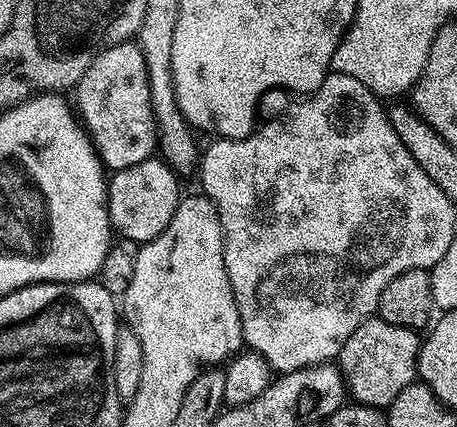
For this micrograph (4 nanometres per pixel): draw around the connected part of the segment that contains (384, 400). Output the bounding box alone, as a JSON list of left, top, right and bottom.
[339,314,422,409]

